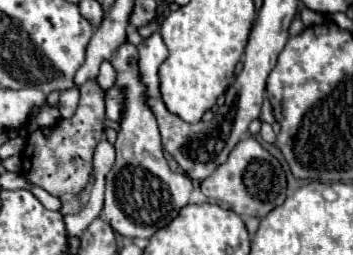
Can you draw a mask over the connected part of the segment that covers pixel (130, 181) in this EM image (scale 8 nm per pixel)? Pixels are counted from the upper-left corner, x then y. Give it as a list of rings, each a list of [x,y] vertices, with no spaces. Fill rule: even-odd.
[[[125,42],[113,56],[111,64],[117,70],[117,84],[125,94],[125,118],[117,134],[117,160],[107,174],[105,184],[105,208],[103,216],[125,238],[151,238],[159,228],[175,220],[183,206],[189,204],[189,194],[193,190],[191,178],[173,172],[163,156],[161,134],[151,110],[143,98],[147,98],[137,70],[137,48]]]

